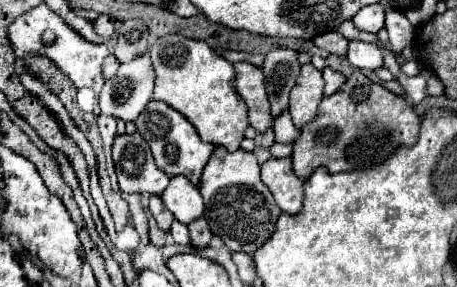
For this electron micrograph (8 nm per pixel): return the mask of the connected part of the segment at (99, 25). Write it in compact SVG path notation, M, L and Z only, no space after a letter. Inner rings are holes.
M100 16L96 22L94 22L94 30L96 34L104 36L104 38L110 38L116 30L114 30L114 20L110 16Z

